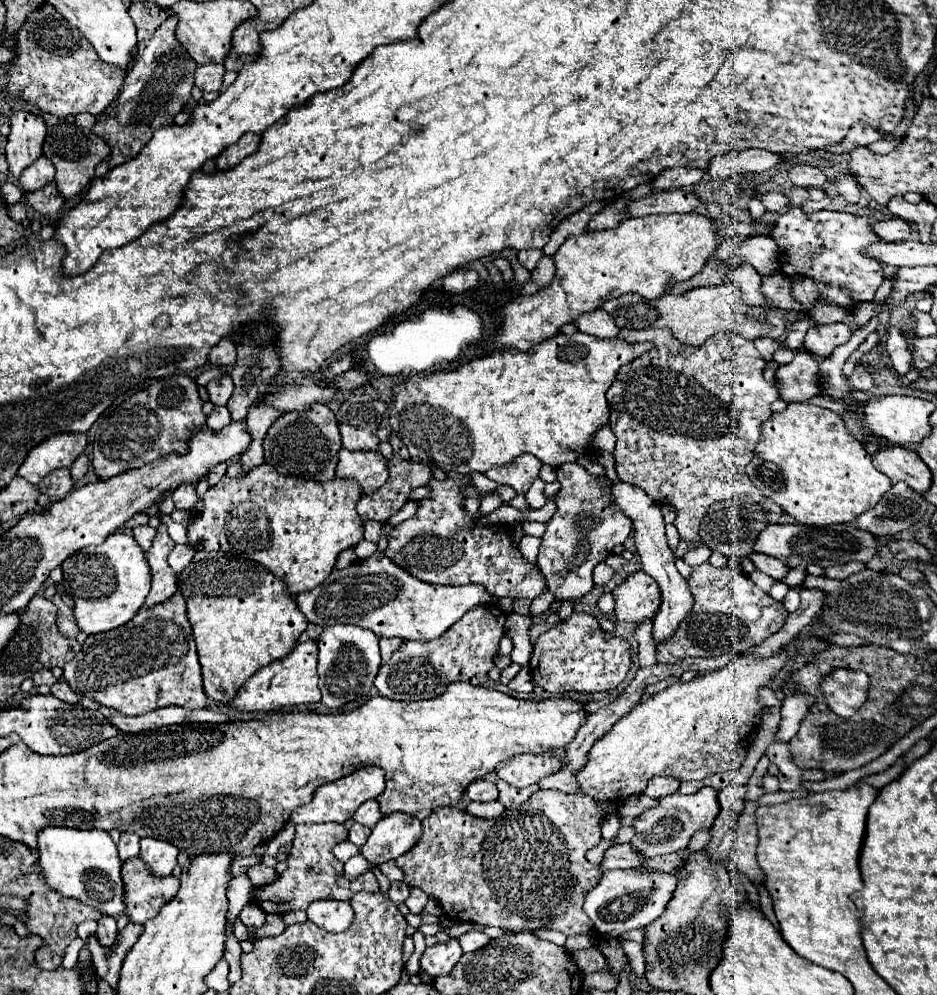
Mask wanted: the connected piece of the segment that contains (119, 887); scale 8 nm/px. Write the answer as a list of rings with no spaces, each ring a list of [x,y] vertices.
[[[43,827],[39,833],[39,873],[43,881],[65,897],[75,897],[81,903],[101,911],[103,915],[123,913],[123,881],[121,861],[117,845],[111,841],[107,831],[81,831],[69,827]]]

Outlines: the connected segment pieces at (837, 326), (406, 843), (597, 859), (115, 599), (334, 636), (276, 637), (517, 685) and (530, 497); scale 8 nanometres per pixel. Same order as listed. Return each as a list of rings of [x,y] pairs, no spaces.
[[[833,323],[833,325],[819,325],[811,327],[805,335],[803,347],[817,355],[817,357],[829,357],[835,347],[843,345],[851,337],[851,327],[847,323]]]
[[[385,815],[371,829],[367,843],[361,847],[361,855],[375,865],[385,863],[389,859],[397,859],[421,839],[421,833],[423,825],[413,815]]]
[[[603,839],[603,843],[599,843],[599,845],[593,847],[589,853],[586,853],[587,860],[591,861],[593,864],[601,864],[603,860],[603,851],[609,847],[611,847],[611,841]]]
[[[125,533],[109,535],[103,545],[79,549],[61,563],[61,569],[65,591],[75,601],[75,621],[87,635],[125,625],[139,611],[151,589],[151,575],[145,555],[137,541]]]
[[[333,625],[327,627],[319,637],[319,689],[323,693],[321,703],[329,709],[341,709],[345,703],[355,701],[357,697],[363,697],[373,687],[373,679],[381,667],[379,657],[379,637],[371,633],[369,629],[361,629],[357,625]]]
[[[197,551],[193,561],[177,577],[181,595],[187,603],[187,619],[197,643],[199,663],[203,669],[203,689],[211,699],[219,703],[231,703],[241,685],[255,671],[283,659],[291,649],[297,647],[299,635],[307,629],[307,619],[297,609],[293,597],[287,593],[285,583],[281,583],[279,577],[271,575],[263,565],[257,565],[247,557],[221,551]]]
[[[521,667],[521,671],[509,681],[507,687],[509,687],[511,691],[519,691],[519,693],[529,693],[529,691],[533,691],[531,669],[529,669],[529,667]]]
[[[537,477],[537,479],[531,483],[529,491],[525,493],[527,503],[531,505],[531,509],[539,509],[539,507],[547,501],[547,499],[545,499],[545,493],[543,493],[543,487],[545,487],[545,481],[543,481],[541,477]]]

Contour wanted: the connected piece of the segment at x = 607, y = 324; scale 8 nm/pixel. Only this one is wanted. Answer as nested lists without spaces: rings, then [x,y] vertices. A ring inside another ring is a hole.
[[[603,309],[581,315],[575,321],[575,325],[579,327],[579,331],[593,333],[593,335],[599,335],[599,337],[615,337],[619,333],[619,327],[613,323],[609,313],[605,313]]]

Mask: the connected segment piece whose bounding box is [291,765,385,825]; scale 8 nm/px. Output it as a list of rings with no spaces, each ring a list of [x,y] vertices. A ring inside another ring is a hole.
[[[359,767],[355,769],[351,775],[345,775],[337,781],[331,781],[331,783],[325,783],[321,785],[315,793],[313,793],[313,799],[311,803],[303,805],[303,807],[297,807],[291,815],[291,821],[295,825],[299,823],[327,823],[327,821],[335,821],[335,823],[345,823],[347,819],[351,819],[357,811],[357,807],[367,801],[367,799],[373,799],[377,797],[381,791],[385,789],[385,773],[379,769],[379,767]]]

